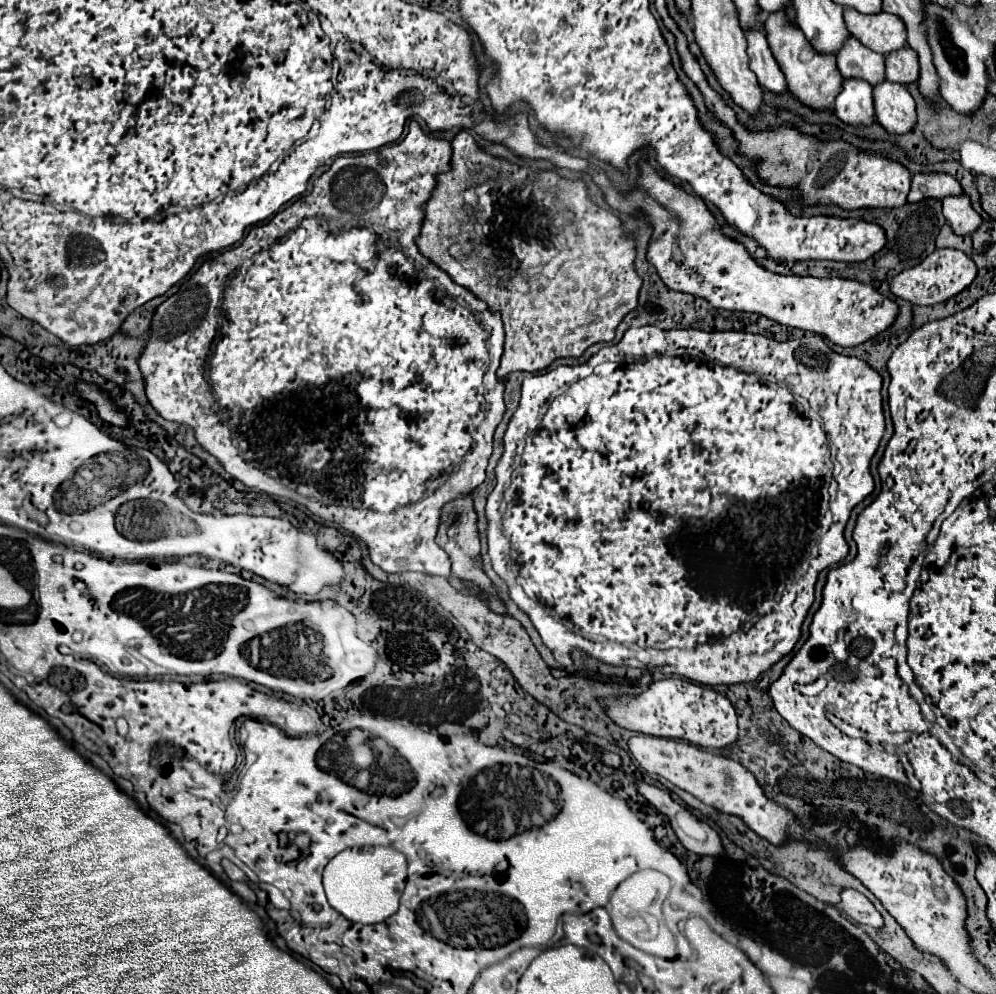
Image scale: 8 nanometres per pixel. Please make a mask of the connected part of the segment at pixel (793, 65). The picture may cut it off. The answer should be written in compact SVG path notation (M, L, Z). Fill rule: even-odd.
M783 10L779 12L771 12L765 18L765 34L769 40L769 48L781 68L781 72L785 74L787 86L789 90L807 106L813 108L833 108L833 100L837 96L837 88L841 88L841 80L843 76L837 70L835 64L835 56L833 54L821 54L817 52L809 40L805 38L805 34L801 32L799 26L795 26L793 22L789 24L789 18Z

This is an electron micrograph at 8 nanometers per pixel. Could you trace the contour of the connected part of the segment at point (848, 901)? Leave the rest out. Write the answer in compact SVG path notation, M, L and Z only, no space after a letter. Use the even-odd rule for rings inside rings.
M843 888L841 890L841 910L859 924L867 924L873 928L881 928L883 918L875 910L875 906L857 890Z

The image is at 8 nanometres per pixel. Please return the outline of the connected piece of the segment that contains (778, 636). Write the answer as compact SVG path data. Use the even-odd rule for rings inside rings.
M639 326L639 328L629 328L629 330L627 330L627 332L625 332L625 334L623 334L623 338L621 338L621 342L617 342L617 344L611 344L611 346L603 346L603 348L601 348L601 350L599 350L599 352L597 352L597 354L593 354L593 356L591 356L591 358L589 358L589 361L587 361L587 362L586 362L586 363L584 363L584 364L579 364L579 365L573 365L573 366L568 366L568 365L560 365L560 366L558 366L558 367L557 367L557 368L555 368L555 369L552 369L552 370L550 370L550 371L548 371L548 372L546 372L546 373L545 373L545 374L543 374L543 375L537 375L537 376L536 376L536 375L531 375L531 376L527 376L527 377L525 377L525 378L524 378L524 380L523 380L523 382L522 382L522 386L521 386L521 398L520 398L520 402L519 402L519 405L518 405L518 408L517 408L517 410L516 410L516 411L515 411L515 413L514 413L514 414L513 414L513 416L512 416L512 417L511 417L511 419L510 419L510 420L509 420L509 424L507 424L507 430L505 430L505 436L503 436L503 456L501 456L501 460L499 460L499 462L497 462L497 466L495 466L495 476L497 476L497 486L495 486L495 490L493 490L493 492L491 492L491 494L489 494L489 498L487 498L487 506L485 506L485 518L489 518L489 520L487 520L487 532L485 532L485 534L487 534L487 554L489 554L489 558L491 558L491 566L493 566L493 570L495 570L495 572L497 572L497 576L499 576L499 578L501 578L501 580L503 580L503 582L505 582L505 564L509 564L509 580L513 580L513 584L517 584L517 588L521 588L521 592L509 592L509 598L511 598L511 600L513 600L513 602L515 602L515 604L517 604L517 606L519 606L519 610L523 610L523 612L525 612L525 614L527 614L527 616L529 616L529 618L531 618L531 622L533 622L533 626L535 626L535 628L537 628L537 632L539 632L539 636L541 636L541 638L543 638L543 644L545 644L545 646L547 646L547 648L549 648L549 650L551 650L551 654L553 654L553 656L555 656L555 660L557 660L557 662L559 662L559 664L561 664L561 666L563 666L563 668L567 668L567 666L571 666L571 664L573 664L573 658L571 658L571 654L573 654L573 650L581 650L581 652L583 652L583 654L587 654L587 656L591 656L591 658L595 658L595 660L599 660L599 662L603 662L603 664L609 664L609 666L631 666L631 668L639 668L639 665L641 665L641 664L643 664L643 666L647 666L647 670L648 670L648 671L650 671L650 672L653 672L653 671L657 671L657 672L660 672L660 673L662 673L662 674L665 674L665 675L676 675L676 676L683 676L683 678L687 678L687 680L693 680L693 682L699 682L699 684L705 684L705 686L719 686L719 684L739 684L739 682L753 682L753 680L755 680L755 678L757 678L757 676L761 676L761 674L763 674L763 672L765 672L765 670L769 670L769 668L771 668L771 666L773 666L773 664L777 664L777 662L779 662L779 660L781 660L781 658L783 658L783 656L785 656L785 654L789 654L789 652L791 652L791 650L793 650L793 646L795 646L795 642L797 642L797 640L799 640L799 636L801 636L801 624L803 624L803 620L805 620L805 616L807 616L807 610L809 610L809 608L811 608L811 604L813 604L813 588L815 588L815 582L817 582L817 576L819 576L819 572L821 572L821 570L825 570L825 568L827 568L827 566L831 566L831 564L837 564L837 562L841 562L841 560L845 560L845 556L847 556L847 552L849 552L849 546L847 546L847 542L845 542L845 538L843 538L843 530L845 530L845 524L847 524L847 520L849 520L849 514L851 514L851 510L853 510L853 508L855 508L855 506L857 506L857 504L859 504L859 502L861 502L861 500L863 500L863 498L867 498L867 496L869 496L869 494L871 494L871 492L873 492L873 486L875 486L875 484L873 484L873 476L871 476L871 472L869 472L869 464L871 464L871 458L873 458L873 454L875 454L875 450L877 450L877 446L879 446L879 440L881 440L881 436L883 436L883 430L885 430L885 422L883 422L883 408L881 408L881 376L879 376L879 374L877 374L877 372L875 372L875 370L873 370L873 368L871 368L871 366L869 366L869 364L867 364L867 362L865 362L865 360L861 360L861 358L855 358L855 356L843 356L843 354L837 354L837 352L833 352L833 350L831 350L831 348L829 348L829 346L827 346L827 344L825 344L825 342L823 342L823 340L821 340L821 336L817 336L817 334L811 334L811 336L805 336L805 338L801 338L801 340L785 340L785 342L777 342L777 340L773 340L773 338L765 338L765 336L761 336L761 334L749 334L749 332L703 332L703 330L693 330L693 328L689 328L689 330L661 330L661 328L655 328L655 326ZM620 356L621 356L621 357L622 357L622 359L624 359L624 360L625 360L625 358L627 358L627 359L631 359L631 358L633 358L633 359L636 359L636 358L638 358L638 357L642 357L642 356L649 356L649 358L641 358L641 360L635 360L635 362L623 362L623 360L621 360L621 357L620 357ZM767 376L773 376L773 378L777 378L777 376L781 376L781 378L785 378L785 380L779 380L779 378L777 378L777 384L775 384L775 382L771 382L771 380L769 380L769 378L767 378ZM855 406L859 406L859 414L863 414L863 428L855 428ZM817 416L819 416L819 418L821 418L821 422L823 422L823 424L825 424L825 432L829 432L829 436L833 436L833 444L835 444L835 446L837 446L837 462L839 462L839 466L841 466L841 470L839 470L839 472L837 472L837 476L835 476L835 480L837 480L837 484L839 484L839 488L837 488L837 500L835 500L835 502L833 502L833 504L831 504L831 514L833 514L833 524L831 524L831 528L829 528L829 532L827 532L827 534L825 534L825 538L819 538L819 536L815 536L815 528L819 528L819 516L821 516L821 514L823 514L823 510L825 510L825 512L827 512L827 510L829 510L829 498L827 498L827 492L825 492L825 486L829 486L829 452L827 452L827 446L823 446L823 442L821 442L821 440L819 440L819 428L823 428L823 426L821 426L821 424L819 424L819 420L817 420ZM521 440L525 440L525 446L523 446L523 452L521 452L521 454L519 454L519 456L517 456L517 448L521 448ZM509 464L511 464L511 468L513 468L513 472L511 472L511 482L509 482L509 486L507 486L507 490L505 490L505 480L509 480ZM503 502L507 502L507 508L505 508L505 512L503 512L503 518L501 518L501 504L503 504Z

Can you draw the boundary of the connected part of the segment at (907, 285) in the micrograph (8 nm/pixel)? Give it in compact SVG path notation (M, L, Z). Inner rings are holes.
M937 248L931 256L927 256L915 268L901 270L901 274L893 276L889 280L889 288L897 298L903 298L911 304L937 304L955 296L963 288L967 288L973 282L975 274L977 274L977 268L967 254L953 248Z

